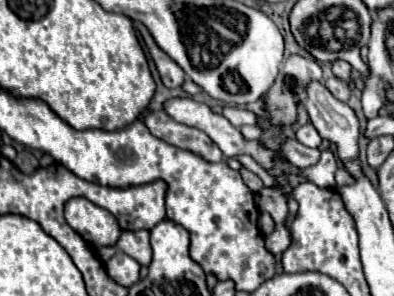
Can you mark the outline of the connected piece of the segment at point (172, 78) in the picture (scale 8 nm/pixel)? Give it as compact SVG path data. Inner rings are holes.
M136 24L136 28L140 30L140 34L142 34L142 38L144 38L146 46L148 46L148 50L150 50L150 56L152 56L152 60L154 60L158 72L160 72L160 78L162 78L164 86L168 86L168 88L178 88L178 86L182 86L184 76L186 76L184 70L182 70L166 52L162 52L162 50L158 48L158 44L154 42L154 38L152 38L150 32L146 30L146 26Z

